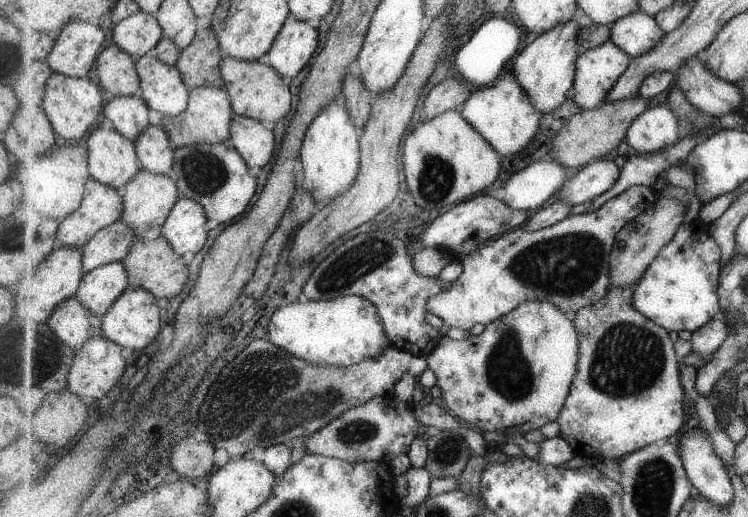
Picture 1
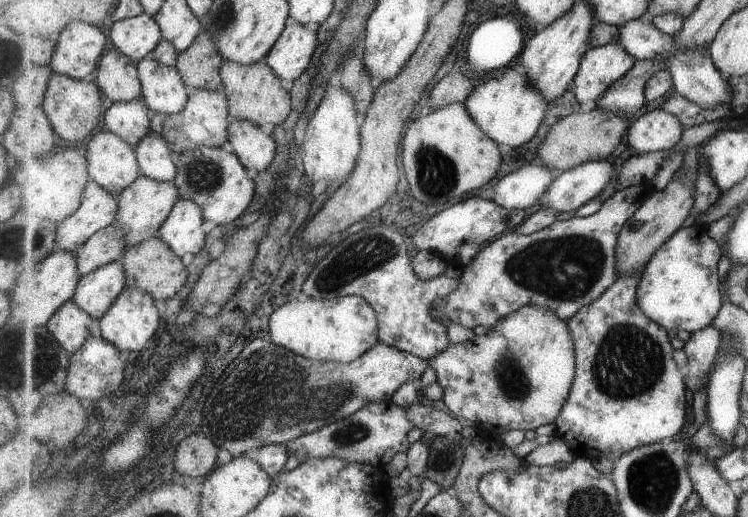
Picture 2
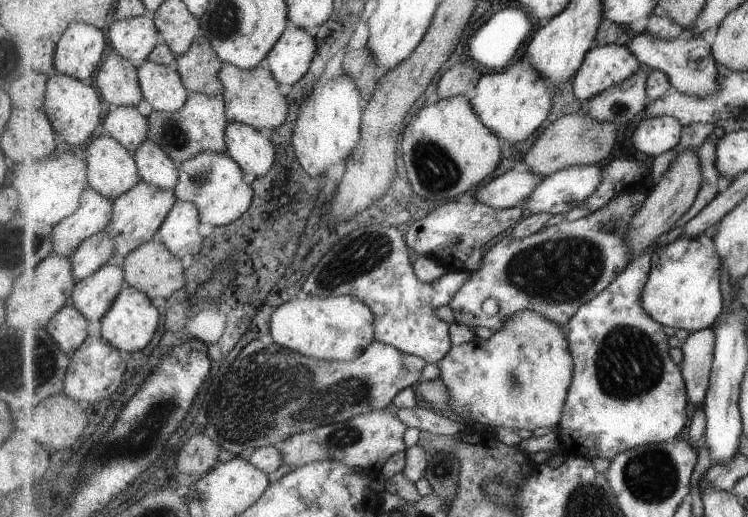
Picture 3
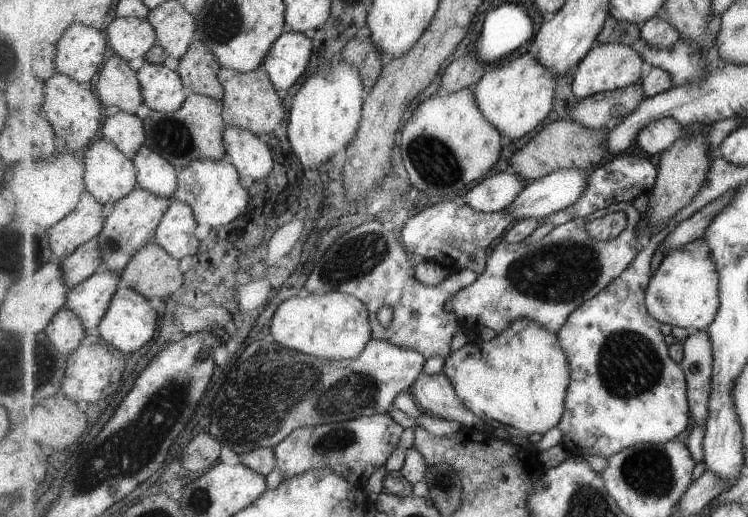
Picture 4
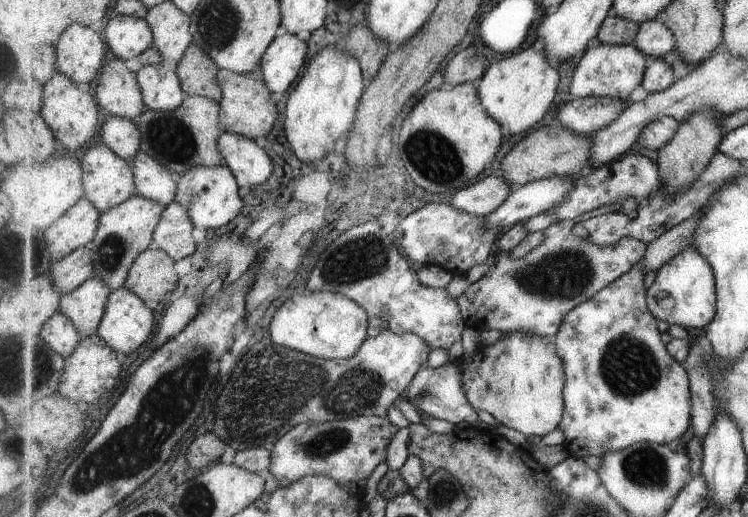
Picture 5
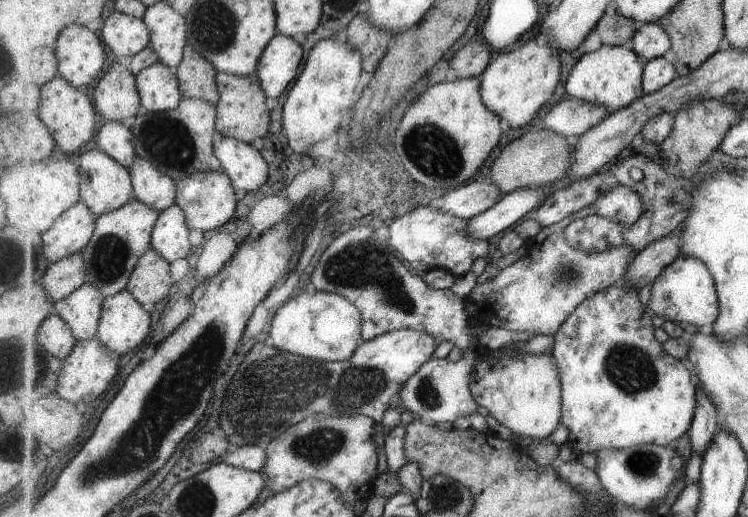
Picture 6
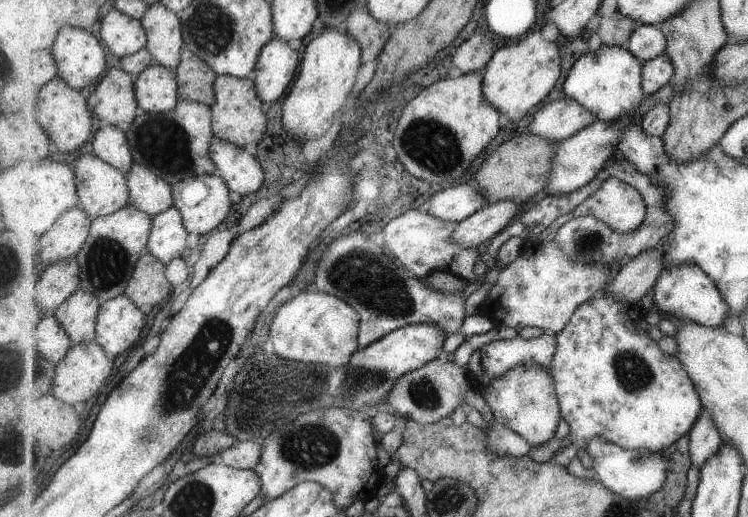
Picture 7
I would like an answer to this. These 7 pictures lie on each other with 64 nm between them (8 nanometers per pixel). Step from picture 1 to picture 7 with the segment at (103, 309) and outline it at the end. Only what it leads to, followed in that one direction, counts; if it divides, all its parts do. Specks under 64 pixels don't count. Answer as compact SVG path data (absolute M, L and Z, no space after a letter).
M80 289L53 312L74 345L96 341L96 321L100 304L94 295Z

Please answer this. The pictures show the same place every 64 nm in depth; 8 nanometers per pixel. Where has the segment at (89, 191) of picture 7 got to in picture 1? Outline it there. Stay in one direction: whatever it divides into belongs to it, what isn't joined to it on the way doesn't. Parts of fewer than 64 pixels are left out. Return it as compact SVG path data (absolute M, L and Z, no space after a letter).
M104 124L86 140L92 179L122 191L142 170L135 142Z

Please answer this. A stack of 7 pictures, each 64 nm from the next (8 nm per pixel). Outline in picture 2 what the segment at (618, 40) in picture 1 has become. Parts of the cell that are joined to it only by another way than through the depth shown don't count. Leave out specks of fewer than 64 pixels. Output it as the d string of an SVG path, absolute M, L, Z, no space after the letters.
M636 19L620 28L620 44L628 50L637 61L659 62L665 64L665 69L671 74L675 91L688 98L692 102L715 107L722 103L728 103L732 97L732 91L727 78L714 64L709 54L709 46L690 47L680 49L678 43L670 35L658 30L651 22L641 22Z

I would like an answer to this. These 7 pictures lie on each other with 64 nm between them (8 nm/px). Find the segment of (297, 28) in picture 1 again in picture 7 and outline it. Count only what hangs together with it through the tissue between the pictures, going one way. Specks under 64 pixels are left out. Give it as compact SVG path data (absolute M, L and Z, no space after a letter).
M275 36L261 50L256 71L252 75L260 100L263 103L281 100L287 88L297 78L297 66L299 54L287 44L287 41Z

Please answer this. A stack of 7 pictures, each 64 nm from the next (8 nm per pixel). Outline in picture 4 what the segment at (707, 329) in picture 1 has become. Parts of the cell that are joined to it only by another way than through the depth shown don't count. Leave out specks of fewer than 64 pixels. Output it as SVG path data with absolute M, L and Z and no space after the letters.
M707 330L689 335L684 345L684 360L680 363L688 380L688 400L697 424L709 418L709 402L713 390L714 353L711 334Z

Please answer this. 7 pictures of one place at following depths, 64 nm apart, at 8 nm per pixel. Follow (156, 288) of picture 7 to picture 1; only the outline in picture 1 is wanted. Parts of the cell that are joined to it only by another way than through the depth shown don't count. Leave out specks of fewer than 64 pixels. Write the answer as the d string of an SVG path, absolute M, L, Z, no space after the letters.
M160 236L155 240L137 240L129 255L123 260L126 267L130 287L143 288L151 292L156 298L172 299L181 294L189 282L189 268L183 262L183 258L177 253L172 245Z

